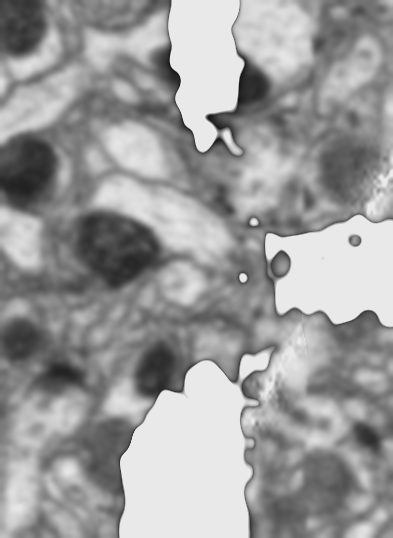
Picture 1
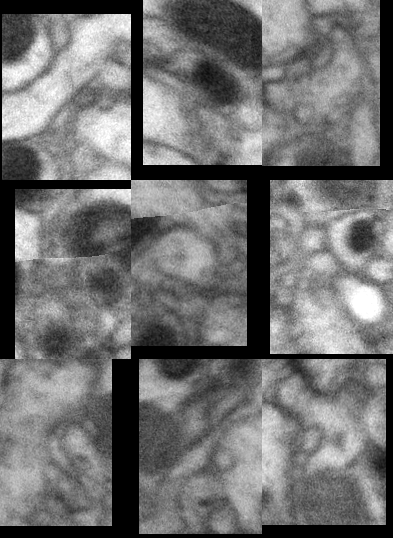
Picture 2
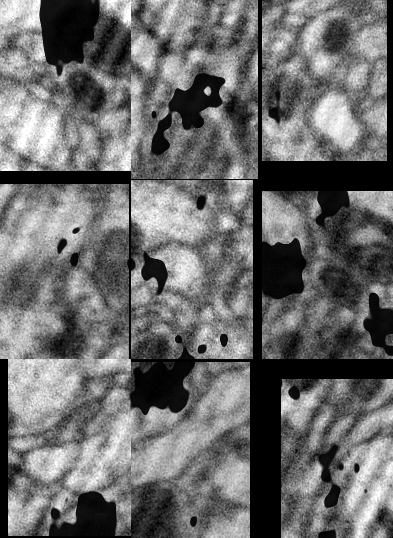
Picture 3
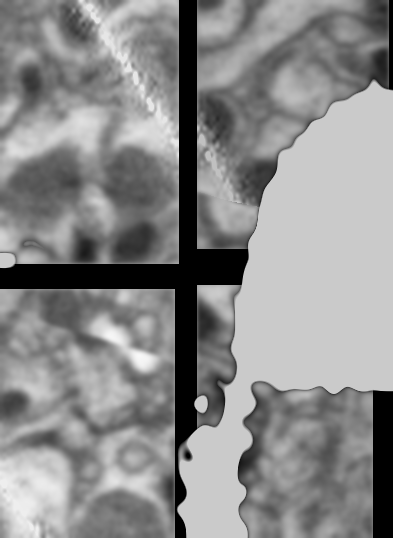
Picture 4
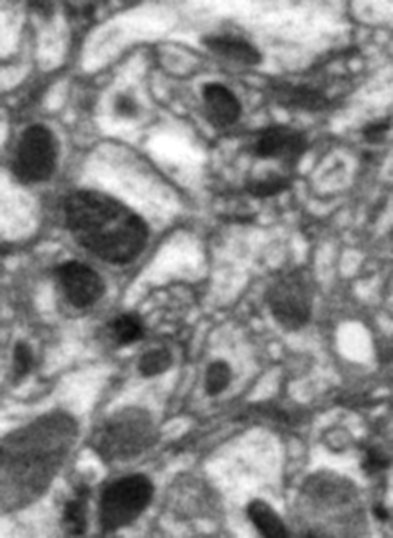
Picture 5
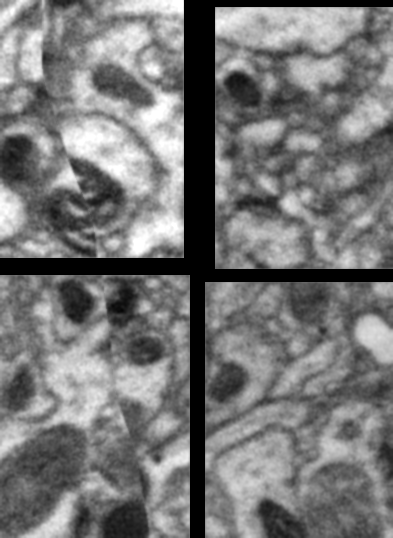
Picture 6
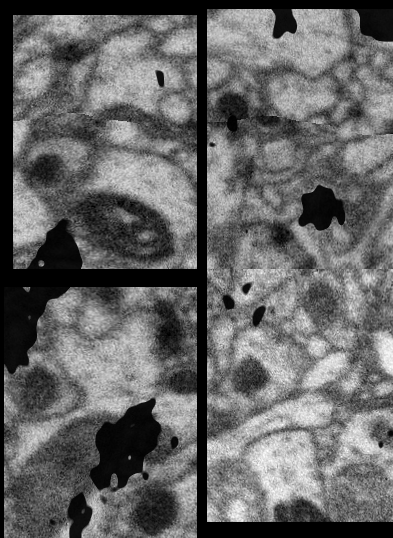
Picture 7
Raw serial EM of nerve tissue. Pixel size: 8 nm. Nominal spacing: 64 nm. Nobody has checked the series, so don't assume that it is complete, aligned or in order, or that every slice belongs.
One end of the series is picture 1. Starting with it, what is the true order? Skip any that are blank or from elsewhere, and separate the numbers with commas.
1, 2, 3, 4, 5, 6, 7

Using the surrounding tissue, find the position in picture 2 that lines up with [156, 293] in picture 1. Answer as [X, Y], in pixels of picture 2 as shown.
[153, 263]

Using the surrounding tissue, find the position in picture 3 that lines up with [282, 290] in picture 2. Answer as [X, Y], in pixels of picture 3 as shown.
[244, 300]

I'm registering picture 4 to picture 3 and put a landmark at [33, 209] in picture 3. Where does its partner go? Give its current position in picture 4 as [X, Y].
[40, 120]

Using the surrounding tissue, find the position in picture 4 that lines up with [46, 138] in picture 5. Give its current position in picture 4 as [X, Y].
[215, 111]

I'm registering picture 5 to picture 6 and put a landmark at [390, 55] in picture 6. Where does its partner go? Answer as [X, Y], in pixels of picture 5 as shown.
[377, 68]

